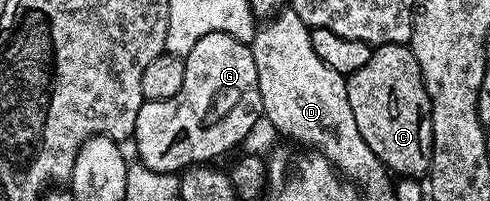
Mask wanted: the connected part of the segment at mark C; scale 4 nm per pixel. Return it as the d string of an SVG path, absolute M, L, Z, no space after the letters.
M407 44L377 45L370 63L347 74L346 80L350 111L354 111L354 123L366 139L366 147L393 174L401 173L404 179L423 178L432 158L432 104L411 48Z

